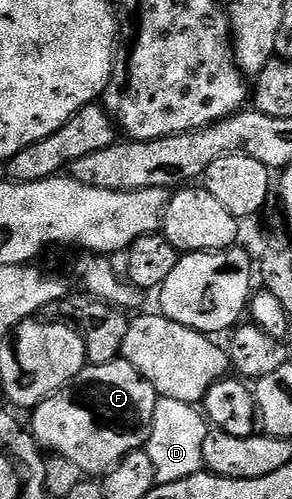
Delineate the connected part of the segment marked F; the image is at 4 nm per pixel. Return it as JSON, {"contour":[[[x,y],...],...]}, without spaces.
{"contour":[[[127,360],[93,364],[83,368],[67,388],[31,409],[30,431],[45,453],[70,458],[85,477],[100,478],[126,454],[147,445],[157,399],[150,382]]]}

